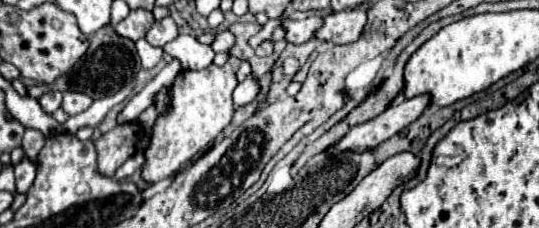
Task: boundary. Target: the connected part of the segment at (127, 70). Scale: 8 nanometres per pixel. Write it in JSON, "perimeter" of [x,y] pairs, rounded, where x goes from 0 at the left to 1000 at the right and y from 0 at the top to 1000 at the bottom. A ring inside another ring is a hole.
{"perimeter":[[[200,105],[200,114],[186,123],[182,140],[174,140],[167,158],[163,228],[145,263],[145,281],[122,333],[111,333],[93,377],[59,377],[59,386],[48,386],[48,404],[52,404],[52,421],[71,430],[78,404],[89,404],[89,395],[111,395],[111,404],[137,395],[137,404],[152,404],[152,412],[167,421],[171,439],[186,439],[186,430],[215,412],[226,377],[245,360],[252,342],[256,307],[260,307],[260,254],[252,237],[249,184],[219,158],[212,140],[212,123]]]}

